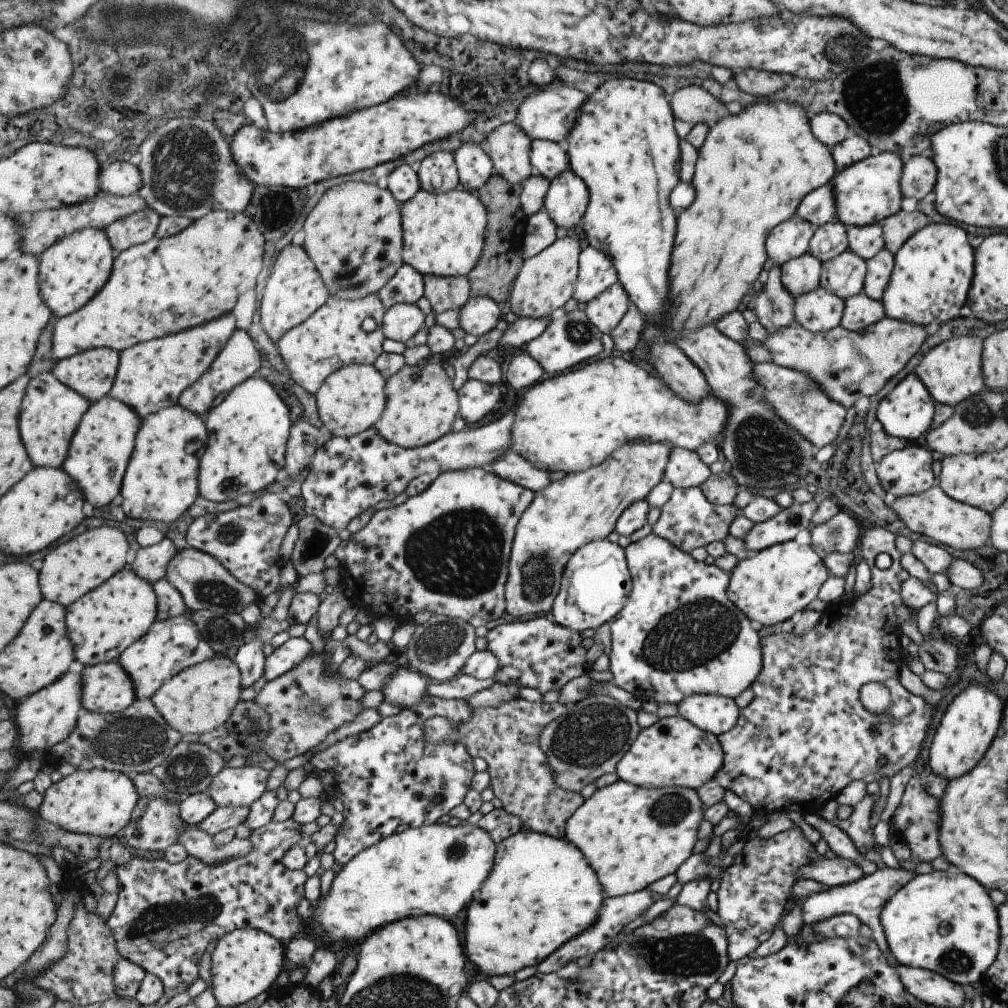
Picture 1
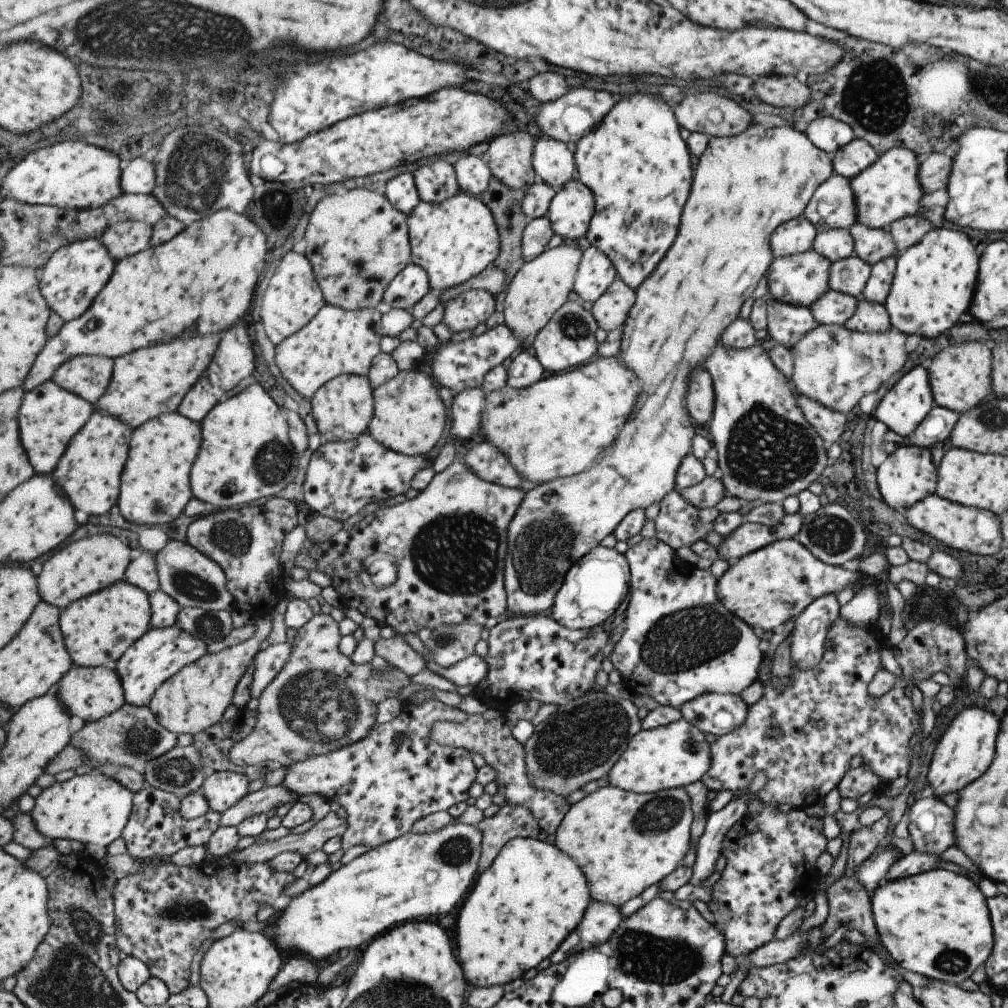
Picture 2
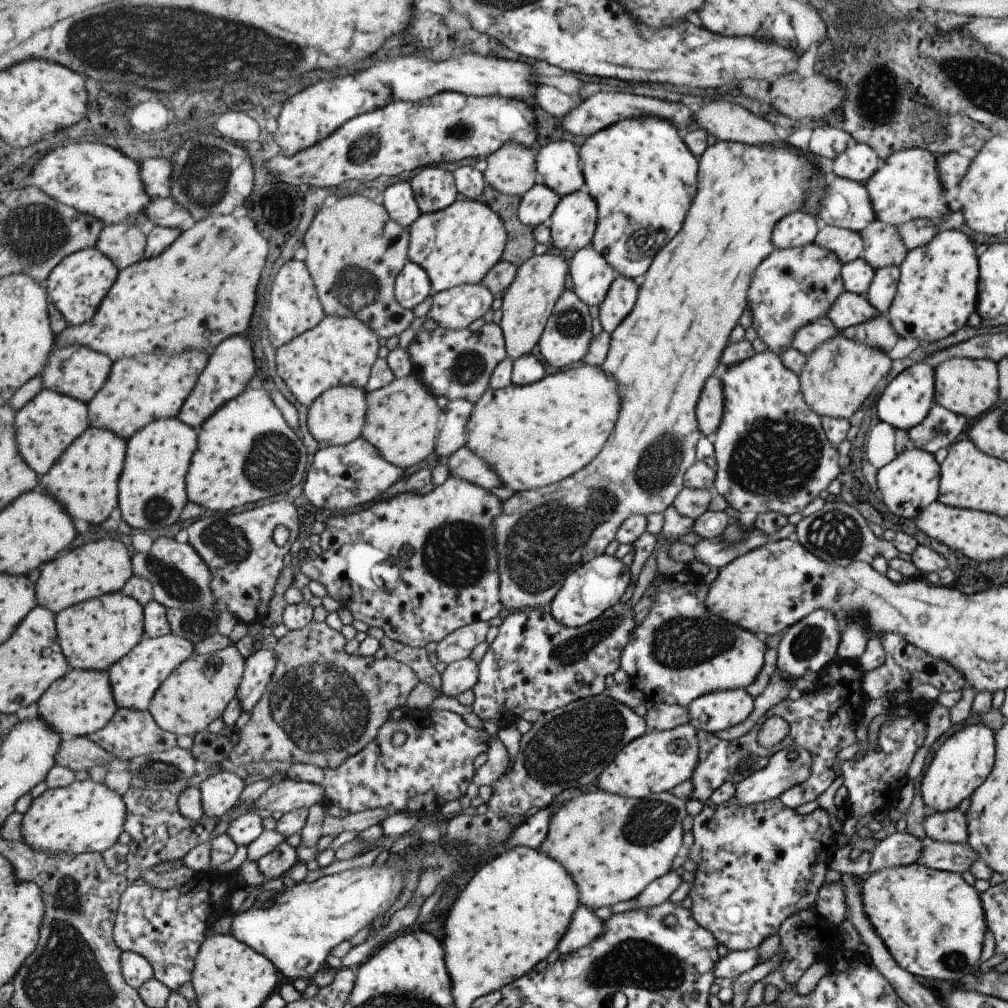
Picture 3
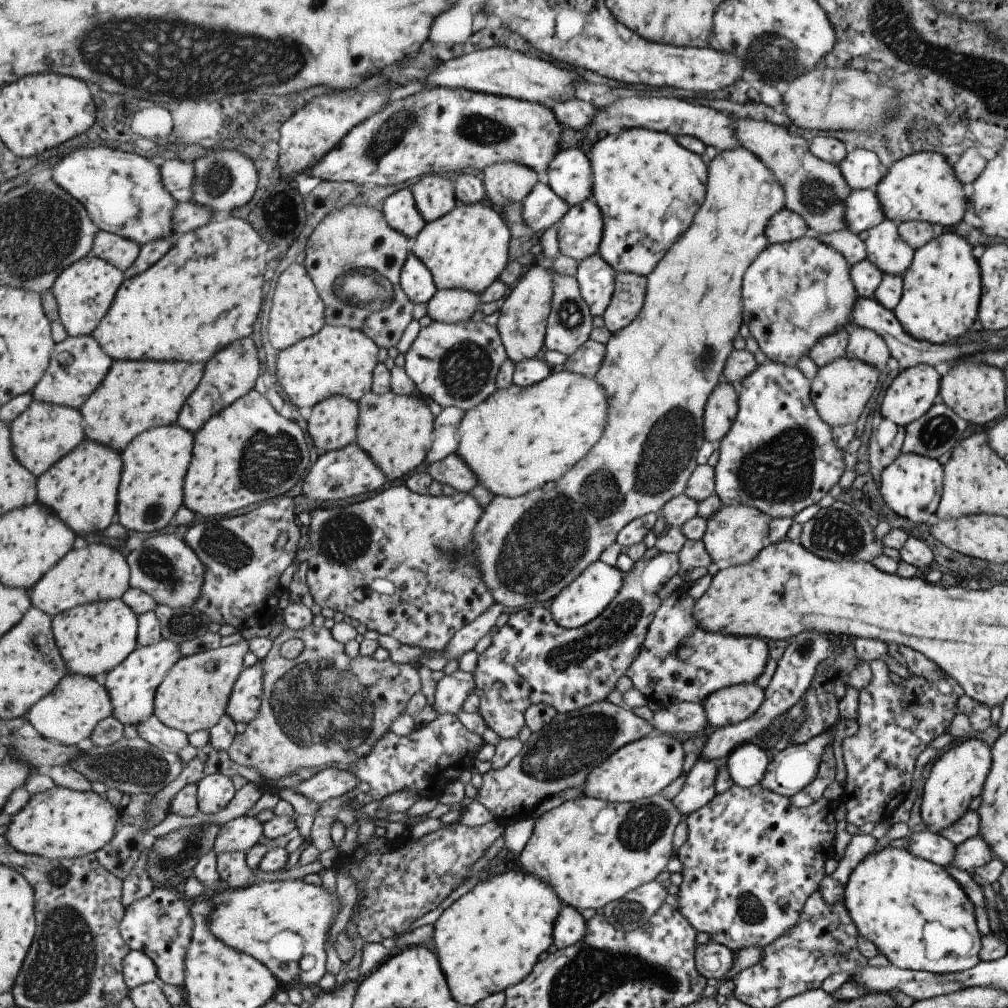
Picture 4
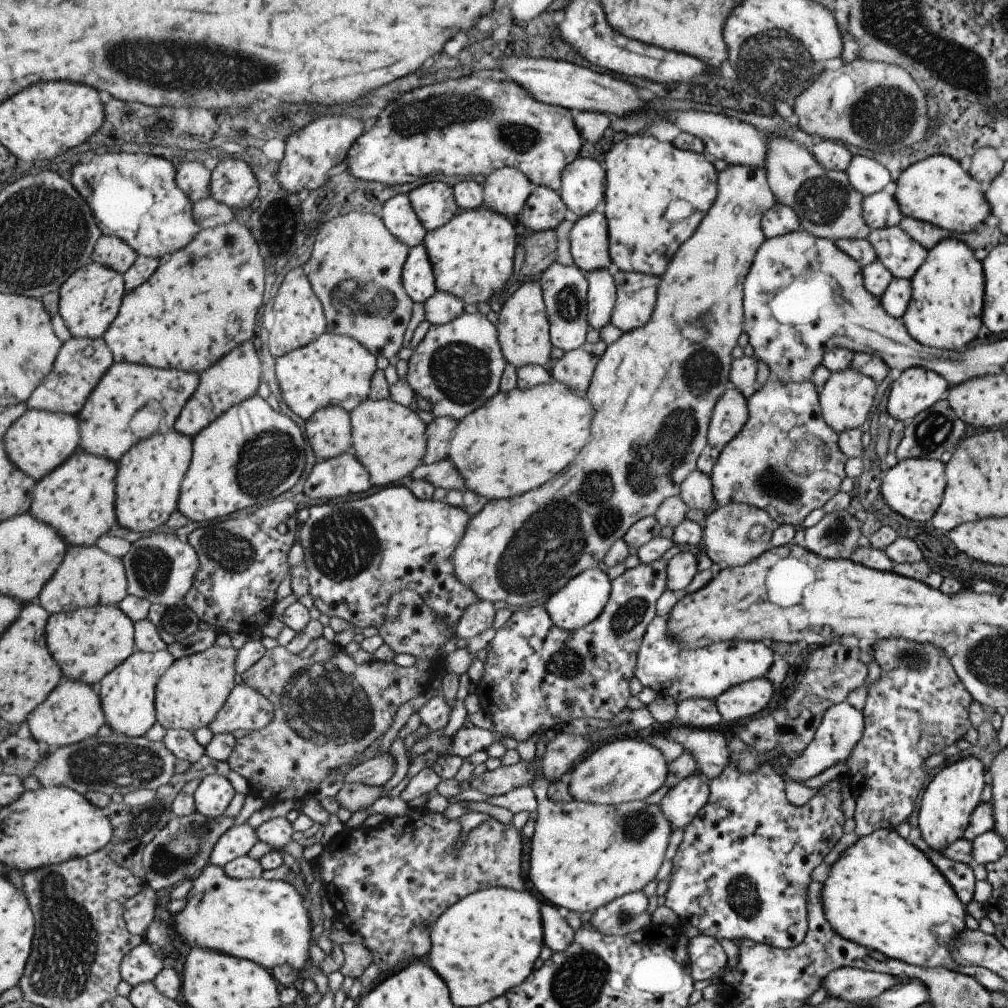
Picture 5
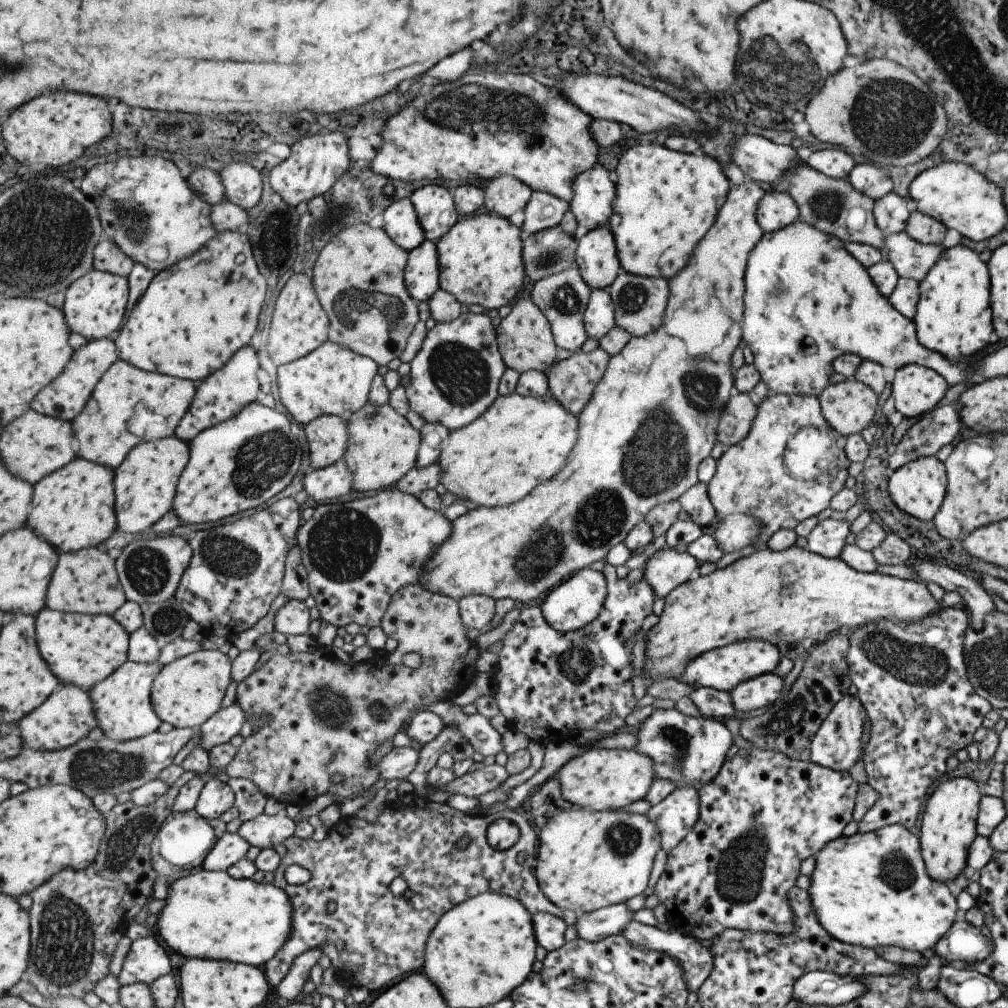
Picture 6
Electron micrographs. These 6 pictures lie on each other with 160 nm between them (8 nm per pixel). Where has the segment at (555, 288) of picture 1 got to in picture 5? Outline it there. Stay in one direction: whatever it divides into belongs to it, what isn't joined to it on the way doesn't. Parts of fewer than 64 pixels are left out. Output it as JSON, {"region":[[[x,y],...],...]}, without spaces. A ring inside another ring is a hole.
{"region":[[[520,280],[503,301],[499,313],[500,344],[508,363],[517,369],[528,365],[550,367],[553,352],[551,321],[548,317],[542,286],[537,281]]]}

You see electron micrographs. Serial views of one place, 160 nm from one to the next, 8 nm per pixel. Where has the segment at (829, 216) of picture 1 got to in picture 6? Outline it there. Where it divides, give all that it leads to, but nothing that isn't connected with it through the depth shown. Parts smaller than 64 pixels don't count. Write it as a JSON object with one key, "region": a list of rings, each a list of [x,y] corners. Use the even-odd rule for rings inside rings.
{"region":[[[893,191],[873,201],[872,215],[875,224],[885,236],[904,230],[910,215],[905,203],[905,200]]]}

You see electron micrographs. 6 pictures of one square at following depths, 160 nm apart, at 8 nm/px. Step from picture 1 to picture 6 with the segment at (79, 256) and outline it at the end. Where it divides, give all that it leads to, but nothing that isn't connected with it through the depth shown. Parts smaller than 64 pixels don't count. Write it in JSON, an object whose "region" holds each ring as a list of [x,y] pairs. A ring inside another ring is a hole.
{"region":[[[92,269],[72,284],[66,293],[63,308],[71,331],[80,334],[87,341],[114,338],[127,318],[130,284],[127,277]]]}

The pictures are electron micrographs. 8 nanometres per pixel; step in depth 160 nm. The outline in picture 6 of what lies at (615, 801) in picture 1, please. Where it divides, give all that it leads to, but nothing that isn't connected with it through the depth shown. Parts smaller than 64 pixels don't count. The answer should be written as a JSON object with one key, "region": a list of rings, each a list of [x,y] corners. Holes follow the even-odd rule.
{"region":[[[572,807],[553,814],[539,834],[536,876],[545,896],[564,910],[582,910],[585,913],[622,904],[649,888],[653,860],[659,850],[657,822],[647,814],[621,810],[597,811],[593,808]]]}

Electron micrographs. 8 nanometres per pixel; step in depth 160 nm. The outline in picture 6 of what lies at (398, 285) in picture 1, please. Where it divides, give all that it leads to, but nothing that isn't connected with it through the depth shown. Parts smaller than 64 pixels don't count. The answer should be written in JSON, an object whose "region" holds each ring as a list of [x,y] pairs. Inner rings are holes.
{"region":[[[425,240],[410,252],[405,280],[416,301],[430,301],[440,289],[440,270],[440,250],[435,241]]]}

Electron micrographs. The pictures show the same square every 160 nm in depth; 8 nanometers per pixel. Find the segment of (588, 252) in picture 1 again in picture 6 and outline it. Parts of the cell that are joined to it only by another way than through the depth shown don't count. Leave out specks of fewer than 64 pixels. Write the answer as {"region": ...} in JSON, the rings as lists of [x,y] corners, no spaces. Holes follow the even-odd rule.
{"region":[[[592,289],[584,317],[586,332],[593,340],[600,342],[615,328],[615,301],[609,289]]]}

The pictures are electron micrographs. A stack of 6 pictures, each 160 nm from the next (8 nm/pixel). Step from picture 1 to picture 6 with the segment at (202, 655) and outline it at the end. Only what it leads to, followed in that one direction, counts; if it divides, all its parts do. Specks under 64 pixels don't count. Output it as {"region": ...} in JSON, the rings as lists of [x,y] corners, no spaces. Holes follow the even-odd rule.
{"region":[[[128,660],[124,666],[109,676],[109,679],[103,680],[93,688],[89,694],[97,710],[99,727],[105,736],[127,741],[142,738],[159,730],[162,721],[153,707],[152,690],[163,667],[161,662],[150,664]]]}

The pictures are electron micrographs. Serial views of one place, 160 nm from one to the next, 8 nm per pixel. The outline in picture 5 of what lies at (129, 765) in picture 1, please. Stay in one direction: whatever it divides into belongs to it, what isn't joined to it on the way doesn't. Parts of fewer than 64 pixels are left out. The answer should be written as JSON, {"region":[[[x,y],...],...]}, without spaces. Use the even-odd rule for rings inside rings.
{"region":[[[167,729],[162,741],[178,760],[189,765],[199,762],[205,756],[206,748],[197,742],[194,732],[189,730]]]}

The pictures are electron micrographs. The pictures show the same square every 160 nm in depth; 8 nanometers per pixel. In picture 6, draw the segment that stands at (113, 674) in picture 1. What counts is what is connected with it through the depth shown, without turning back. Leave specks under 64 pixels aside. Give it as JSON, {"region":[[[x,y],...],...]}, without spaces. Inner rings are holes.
{"region":[[[75,684],[61,686],[37,711],[20,723],[20,736],[25,747],[37,751],[70,748],[84,740],[93,728],[99,726],[97,710],[92,697]]]}

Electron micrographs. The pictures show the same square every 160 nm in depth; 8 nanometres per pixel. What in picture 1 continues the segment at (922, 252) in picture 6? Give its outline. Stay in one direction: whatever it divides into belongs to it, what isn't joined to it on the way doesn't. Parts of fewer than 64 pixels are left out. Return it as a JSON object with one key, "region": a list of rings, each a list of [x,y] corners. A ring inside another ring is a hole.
{"region":[[[879,224],[846,227],[847,250],[864,261],[884,248],[882,228]]]}

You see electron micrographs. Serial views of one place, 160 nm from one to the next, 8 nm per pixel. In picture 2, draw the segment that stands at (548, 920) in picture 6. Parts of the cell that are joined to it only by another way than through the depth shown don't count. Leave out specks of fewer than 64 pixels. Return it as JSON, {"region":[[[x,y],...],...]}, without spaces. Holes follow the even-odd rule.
{"region":[[[593,899],[580,926],[551,955],[552,964],[573,960],[585,950],[598,948],[610,939],[624,918],[618,906]]]}

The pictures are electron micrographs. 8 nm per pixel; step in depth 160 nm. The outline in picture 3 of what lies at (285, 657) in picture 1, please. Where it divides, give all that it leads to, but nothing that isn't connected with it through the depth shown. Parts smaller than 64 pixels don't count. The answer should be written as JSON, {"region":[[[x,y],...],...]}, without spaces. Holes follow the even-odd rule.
{"region":[[[265,649],[253,652],[247,658],[237,698],[249,714],[260,703],[266,688],[269,688],[277,668],[277,661],[276,652]]]}

